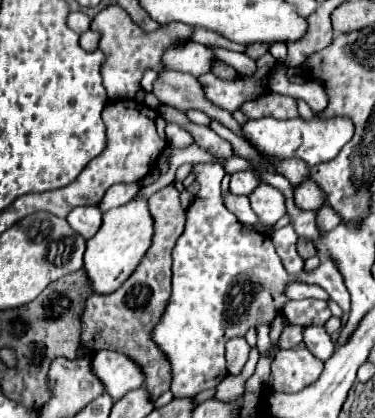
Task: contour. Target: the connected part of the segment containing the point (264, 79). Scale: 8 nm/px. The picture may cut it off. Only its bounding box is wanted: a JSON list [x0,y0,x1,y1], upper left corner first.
[199,52,275,112]

